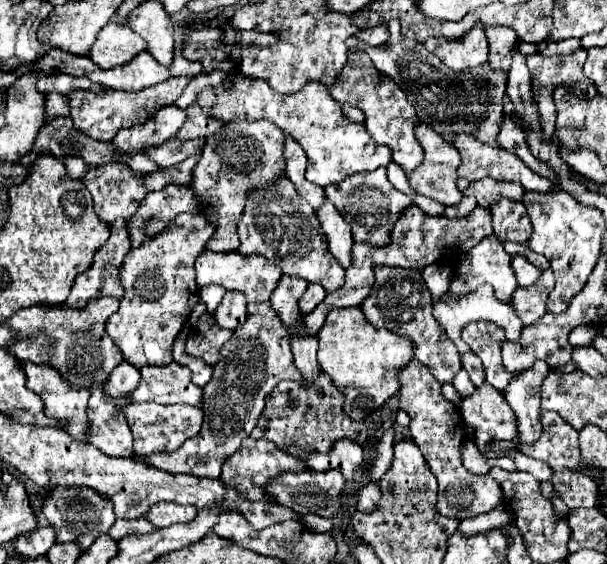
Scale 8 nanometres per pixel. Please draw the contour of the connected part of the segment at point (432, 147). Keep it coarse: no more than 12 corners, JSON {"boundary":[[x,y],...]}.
{"boundary":[[416,124],[424,160],[408,176],[414,192],[454,206],[460,154]]}

